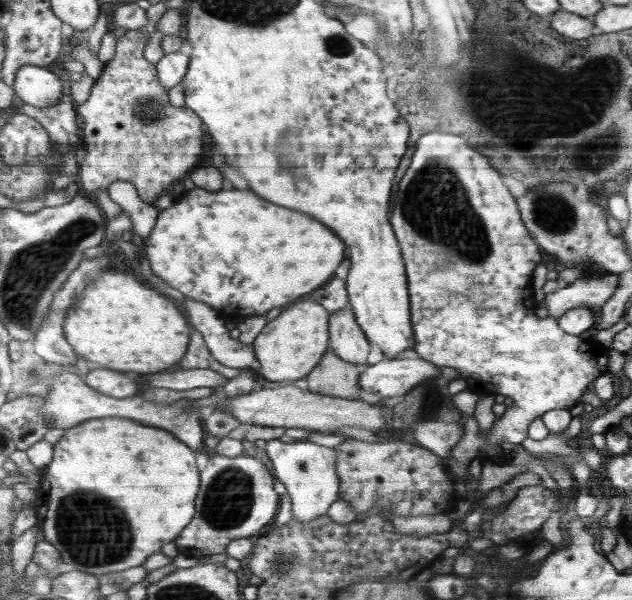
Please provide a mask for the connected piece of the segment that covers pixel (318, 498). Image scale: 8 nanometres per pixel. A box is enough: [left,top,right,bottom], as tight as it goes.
[264,438,342,522]

